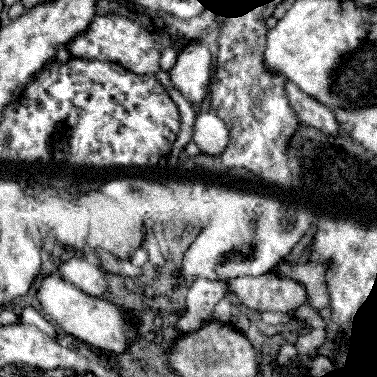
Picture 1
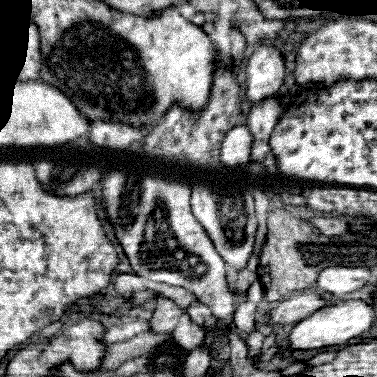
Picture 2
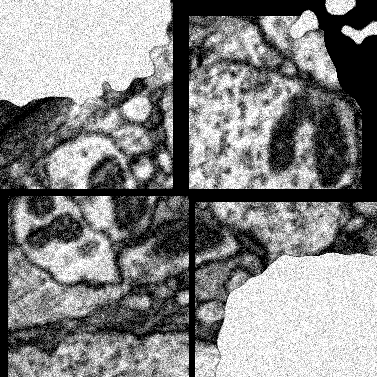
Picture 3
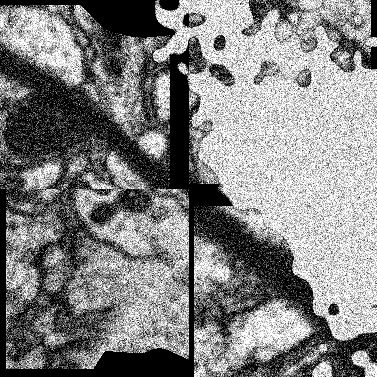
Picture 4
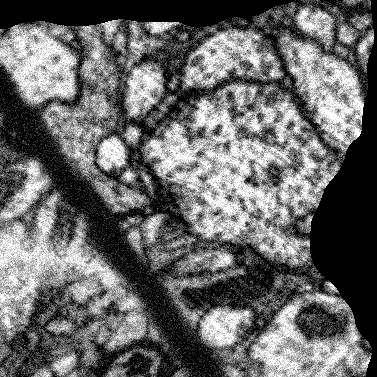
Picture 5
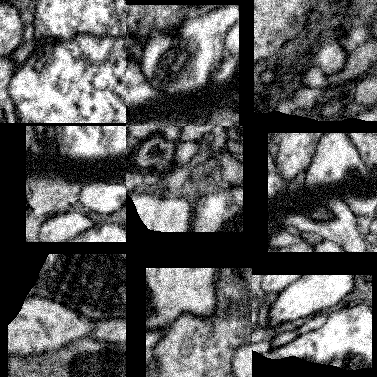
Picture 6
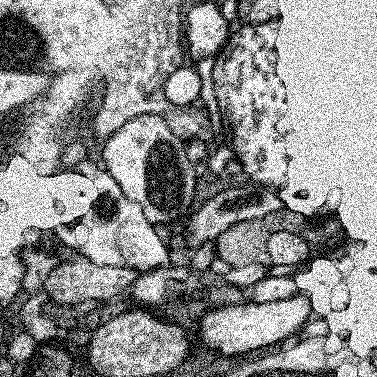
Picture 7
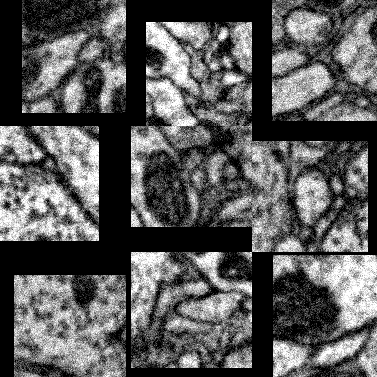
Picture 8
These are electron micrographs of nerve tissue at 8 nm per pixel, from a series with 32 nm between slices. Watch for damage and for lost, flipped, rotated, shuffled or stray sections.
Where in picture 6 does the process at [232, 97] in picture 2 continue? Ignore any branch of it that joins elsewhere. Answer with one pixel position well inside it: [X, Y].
[196, 356]

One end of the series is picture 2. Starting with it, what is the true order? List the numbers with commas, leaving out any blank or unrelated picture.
2, 6, 5, 8, 1, 7, 4, 3

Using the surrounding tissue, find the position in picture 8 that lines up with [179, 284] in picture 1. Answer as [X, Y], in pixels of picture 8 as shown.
[189, 83]

